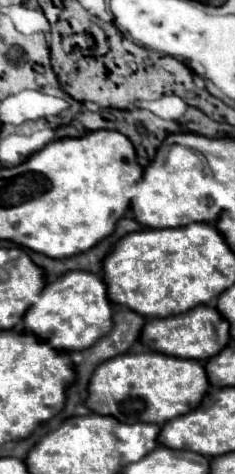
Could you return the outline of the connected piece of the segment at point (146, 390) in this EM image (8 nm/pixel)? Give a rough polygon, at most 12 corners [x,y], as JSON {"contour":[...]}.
{"contour":[[157,351],[101,363],[87,407],[165,425],[195,411],[203,363]]}

